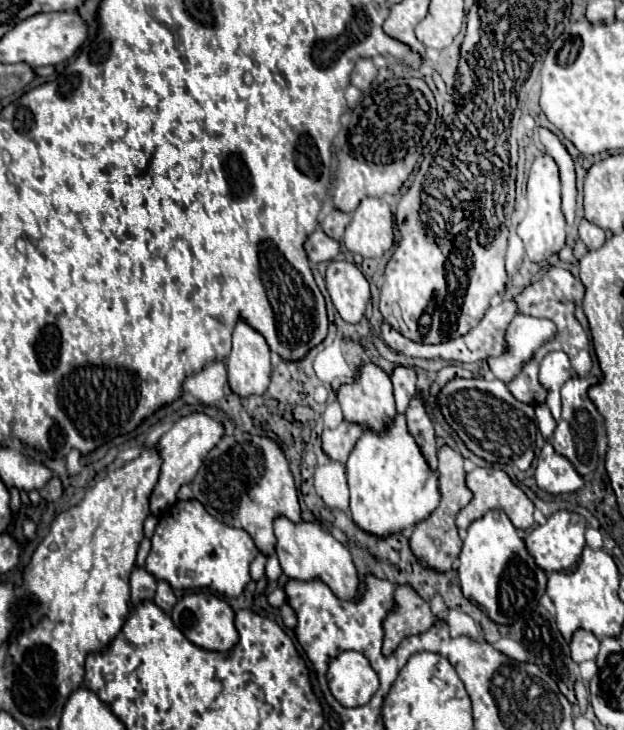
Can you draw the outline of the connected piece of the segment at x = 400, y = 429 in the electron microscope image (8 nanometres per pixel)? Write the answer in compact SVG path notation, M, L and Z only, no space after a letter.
M397 415L395 421L381 433L365 429L345 463L345 471L351 519L361 531L379 539L387 539L389 535L415 527L439 505L437 473L427 469L419 447L407 433L403 415Z

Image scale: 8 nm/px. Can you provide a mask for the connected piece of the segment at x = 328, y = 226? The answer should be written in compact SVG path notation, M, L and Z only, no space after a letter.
M333 209L333 211L321 221L321 229L323 229L327 235L331 235L331 237L341 239L341 237L343 237L343 231L345 231L345 227L347 227L349 221L351 221L351 215L349 215L349 213L343 213L343 211L339 211L339 209Z

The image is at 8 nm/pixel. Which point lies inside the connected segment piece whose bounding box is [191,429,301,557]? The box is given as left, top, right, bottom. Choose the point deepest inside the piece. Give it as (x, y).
(245, 482)

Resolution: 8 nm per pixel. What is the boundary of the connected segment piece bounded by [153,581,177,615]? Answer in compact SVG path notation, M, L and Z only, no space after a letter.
M159 581L159 585L157 585L157 593L155 593L153 603L169 615L169 613L171 613L171 609L173 609L173 605L175 605L175 601L177 601L177 599L175 599L175 595L173 595L171 587L169 587L165 581Z

